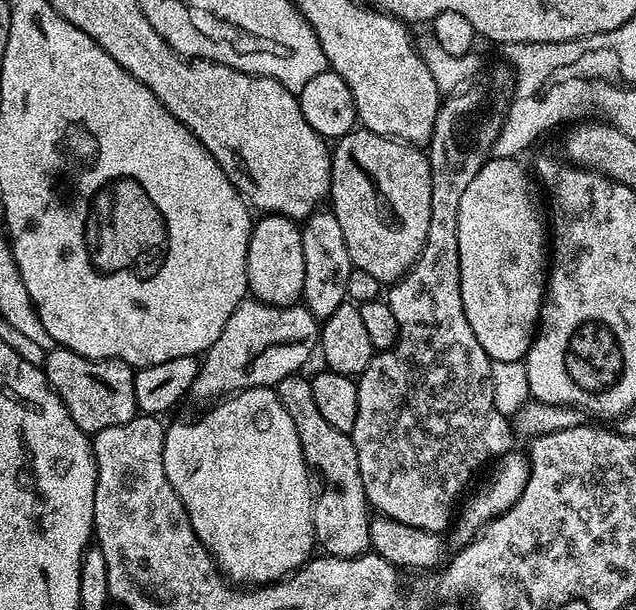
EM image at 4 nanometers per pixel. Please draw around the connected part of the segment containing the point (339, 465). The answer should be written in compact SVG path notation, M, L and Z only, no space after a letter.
M304 373L287 375L274 388L278 401L290 413L298 441L304 450L304 460L309 472L314 476L315 491L312 501L312 520L317 544L323 554L339 559L353 559L365 554L370 547L370 504L364 486L362 473L358 469L358 453L354 453L351 434L334 429L329 425L314 401L311 378Z

